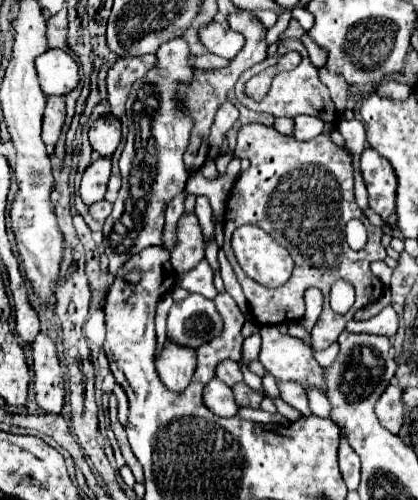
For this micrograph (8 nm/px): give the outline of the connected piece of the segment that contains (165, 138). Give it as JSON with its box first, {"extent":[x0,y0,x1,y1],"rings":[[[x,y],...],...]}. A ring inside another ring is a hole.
{"extent":[103,37,193,275],"rings":[[[175,37],[163,43],[157,51],[157,65],[143,79],[139,79],[127,99],[129,133],[125,149],[119,157],[119,169],[123,185],[119,197],[113,203],[111,215],[103,225],[103,247],[109,257],[109,269],[115,275],[117,267],[123,265],[133,253],[149,245],[163,243],[163,223],[167,203],[185,189],[189,173],[183,165],[183,153],[189,143],[191,119],[181,115],[181,107],[175,101],[177,83],[191,81],[193,67],[187,63],[189,47],[185,39]]]}

